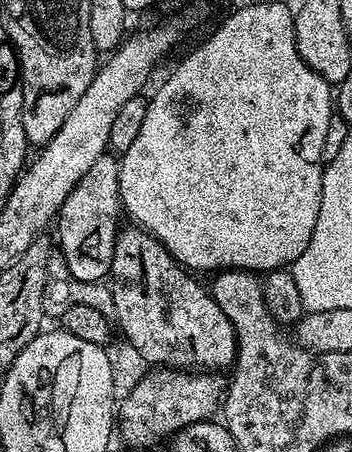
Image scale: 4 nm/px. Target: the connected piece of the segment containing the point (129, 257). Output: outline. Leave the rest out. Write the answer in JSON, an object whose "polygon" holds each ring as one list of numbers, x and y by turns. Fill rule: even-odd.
{"polygon":[[137,225,123,226,118,233,118,239,114,242,114,252,112,253,112,265,108,276,108,284,110,287,112,299,115,302,115,320,116,327,122,330,122,335,128,342,134,346,134,351,142,359,147,359,148,362,154,363,150,365,161,365,166,369,177,369,180,371,193,372,195,369,205,369,207,372,214,373,219,369,217,367,229,368,235,362,238,353,238,336,236,334,235,320,230,319,224,313,224,309,220,305,216,305,214,296,210,294,205,286,201,287,197,283,195,276,191,274,182,264,176,262,172,257,172,253,166,251,166,247,159,243,154,236,142,230]]}

